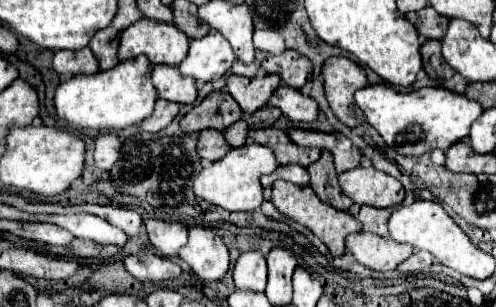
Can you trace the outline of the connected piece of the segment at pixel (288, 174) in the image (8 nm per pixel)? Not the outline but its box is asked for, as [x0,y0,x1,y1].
[261,165,309,187]

